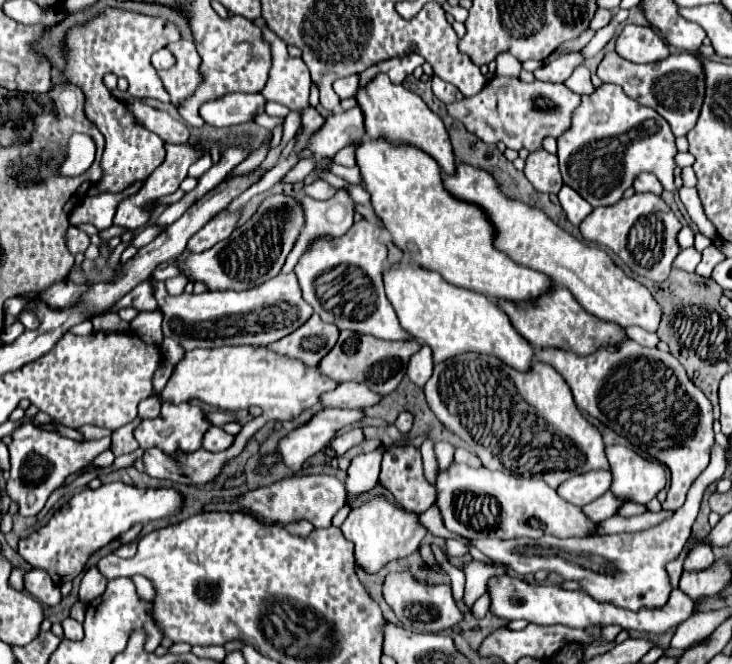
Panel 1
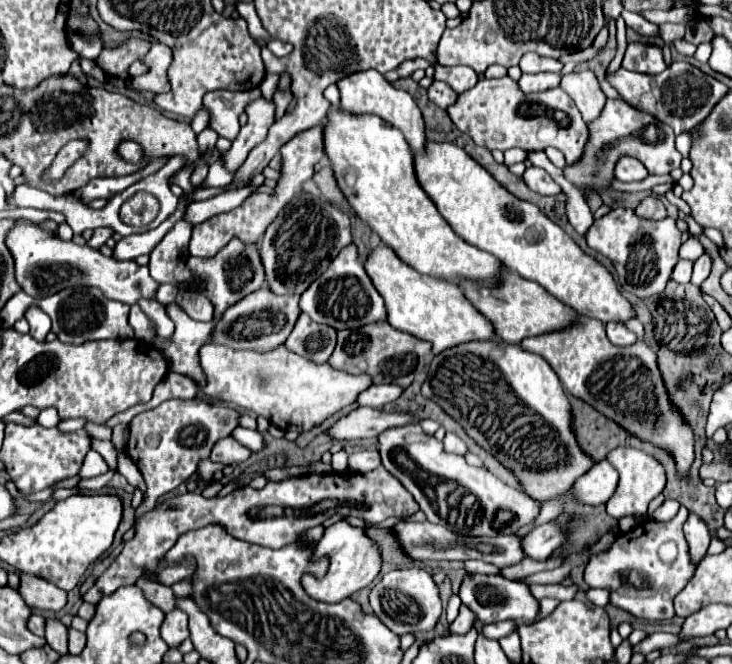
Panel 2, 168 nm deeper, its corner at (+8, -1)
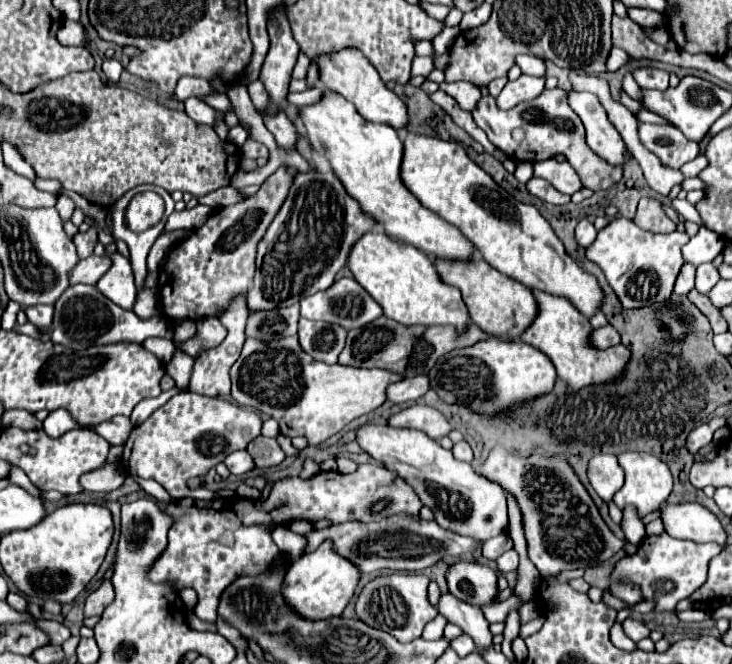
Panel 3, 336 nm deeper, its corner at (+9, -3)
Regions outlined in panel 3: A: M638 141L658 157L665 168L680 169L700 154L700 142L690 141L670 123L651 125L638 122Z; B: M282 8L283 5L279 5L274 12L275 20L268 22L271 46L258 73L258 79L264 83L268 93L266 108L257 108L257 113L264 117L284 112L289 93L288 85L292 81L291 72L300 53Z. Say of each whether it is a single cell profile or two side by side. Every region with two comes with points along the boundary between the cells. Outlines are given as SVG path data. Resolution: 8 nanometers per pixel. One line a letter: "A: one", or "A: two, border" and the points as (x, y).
A: one
B: one

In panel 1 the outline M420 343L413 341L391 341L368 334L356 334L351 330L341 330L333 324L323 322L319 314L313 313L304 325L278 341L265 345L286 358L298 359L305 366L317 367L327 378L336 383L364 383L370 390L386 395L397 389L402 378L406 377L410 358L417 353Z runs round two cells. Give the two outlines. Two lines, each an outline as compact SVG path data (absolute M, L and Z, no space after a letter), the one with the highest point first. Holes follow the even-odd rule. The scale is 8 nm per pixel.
M313 313L304 325L278 341L265 345L265 349L273 350L286 358L298 359L305 366L317 367L336 345L339 328L323 322L319 314Z
M341 330L336 345L317 364L317 369L336 383L364 383L370 390L386 395L397 389L402 378L406 377L408 362L417 353L419 345L417 340L391 341L368 334L356 334L351 330Z

